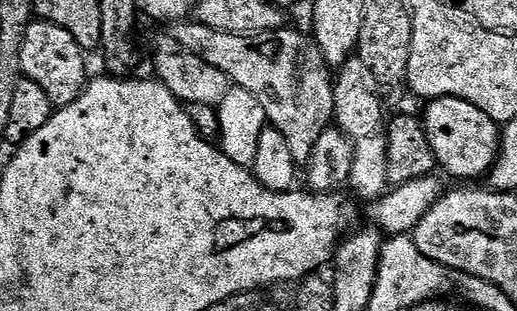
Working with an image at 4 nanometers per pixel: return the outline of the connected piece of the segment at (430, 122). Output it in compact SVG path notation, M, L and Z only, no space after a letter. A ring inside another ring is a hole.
M448 97L431 99L425 104L426 115L421 116L432 145L434 162L454 179L478 179L487 174L498 159L500 127L476 105L463 99Z

